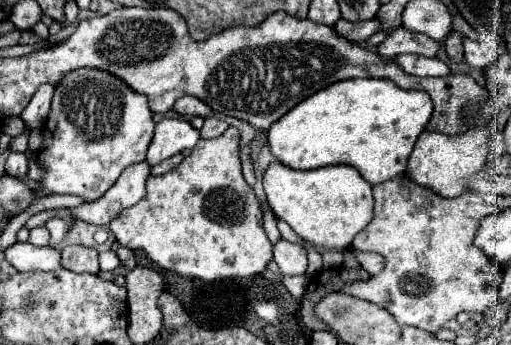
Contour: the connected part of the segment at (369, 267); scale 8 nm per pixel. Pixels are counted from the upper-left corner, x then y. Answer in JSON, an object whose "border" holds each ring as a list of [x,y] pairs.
{"border":[[[355,252],[359,264],[363,266],[363,270],[367,270],[369,274],[377,274],[383,270],[383,256],[379,254],[367,254],[367,252]]]}

